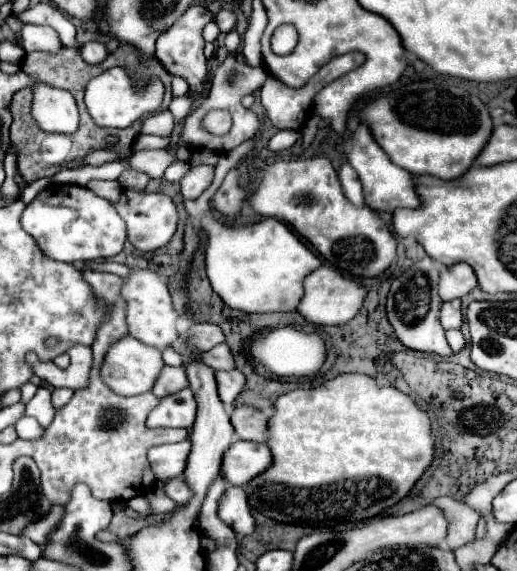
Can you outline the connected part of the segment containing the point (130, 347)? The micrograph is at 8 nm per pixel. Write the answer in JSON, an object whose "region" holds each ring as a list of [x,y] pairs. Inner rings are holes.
{"region":[[[131,336],[121,338],[119,342],[113,342],[105,354],[103,366],[101,366],[101,378],[103,382],[107,382],[107,386],[111,386],[111,390],[115,390],[115,394],[123,394],[123,396],[137,396],[143,392],[149,392],[159,376],[159,370],[163,368],[163,360],[161,360],[161,352],[155,350],[153,346],[147,346]]]}

